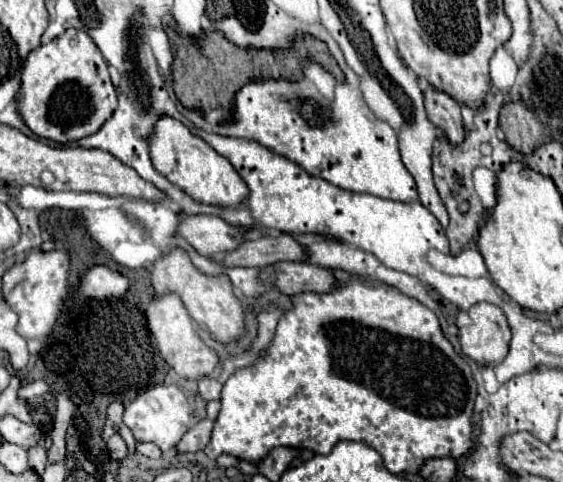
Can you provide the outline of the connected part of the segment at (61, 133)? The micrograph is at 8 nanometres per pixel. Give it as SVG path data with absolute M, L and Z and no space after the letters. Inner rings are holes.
M67 29L63 35L29 53L21 71L17 113L35 135L57 145L79 141L97 133L113 115L115 107L117 95L109 79L107 63L85 31ZM75 85L85 93L75 93Z

